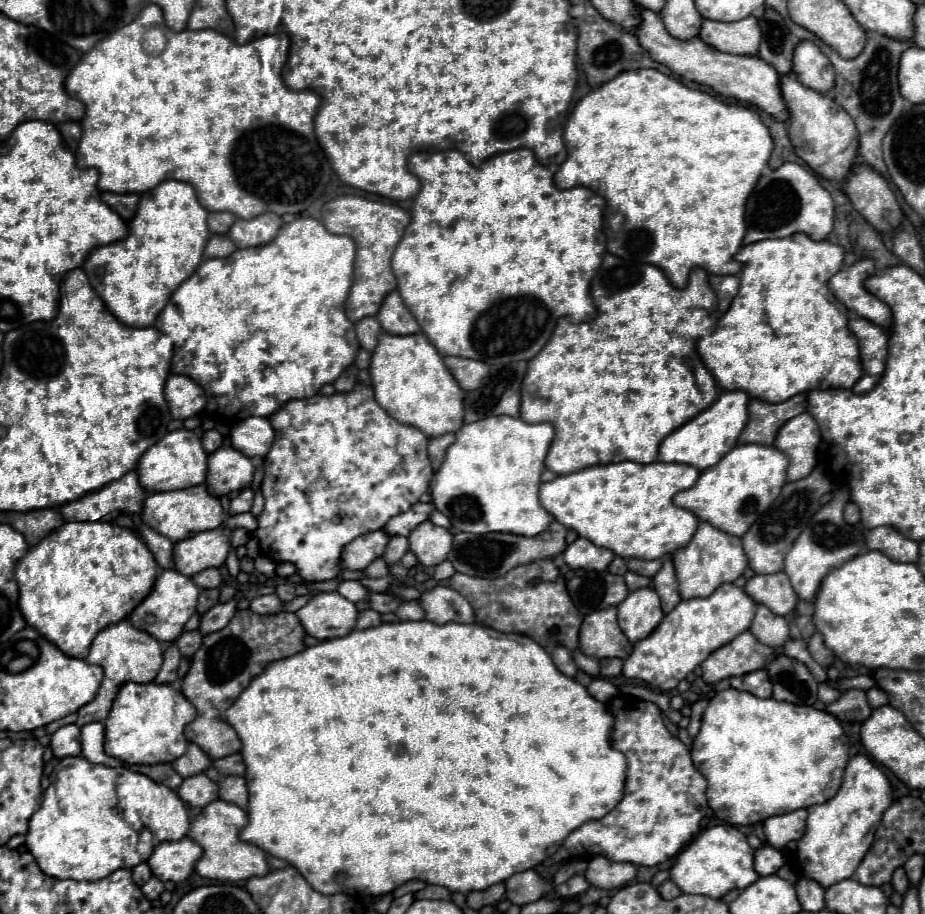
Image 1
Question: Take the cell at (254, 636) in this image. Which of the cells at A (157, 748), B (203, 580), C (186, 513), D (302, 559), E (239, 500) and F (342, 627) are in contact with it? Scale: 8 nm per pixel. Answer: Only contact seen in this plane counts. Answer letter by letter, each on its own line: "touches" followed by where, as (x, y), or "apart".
A: touches (195, 711)
B: apart
C: apart
D: apart
E: apart
F: touches (300, 623)

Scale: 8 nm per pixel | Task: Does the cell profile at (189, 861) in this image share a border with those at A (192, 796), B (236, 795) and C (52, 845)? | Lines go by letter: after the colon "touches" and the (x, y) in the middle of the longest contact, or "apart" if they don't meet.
A: apart
B: apart
C: touches (163, 842)

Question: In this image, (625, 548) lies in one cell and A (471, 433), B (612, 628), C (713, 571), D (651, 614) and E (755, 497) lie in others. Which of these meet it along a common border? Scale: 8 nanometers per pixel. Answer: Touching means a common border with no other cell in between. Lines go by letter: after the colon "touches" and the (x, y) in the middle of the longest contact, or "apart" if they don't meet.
A: touches (541, 504)
B: apart
C: touches (688, 541)
D: apart
E: touches (681, 506)

